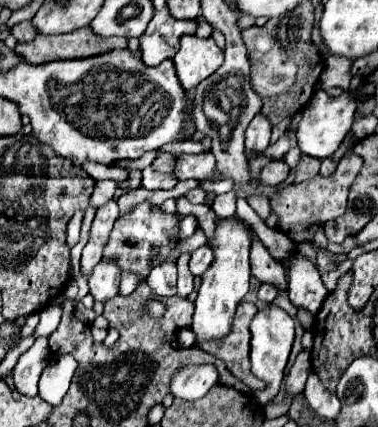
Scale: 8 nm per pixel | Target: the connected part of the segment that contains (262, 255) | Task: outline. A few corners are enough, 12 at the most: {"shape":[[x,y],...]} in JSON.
{"shape":[[251,230],[251,274],[287,294],[281,262]]}

